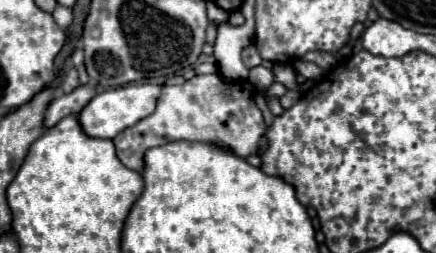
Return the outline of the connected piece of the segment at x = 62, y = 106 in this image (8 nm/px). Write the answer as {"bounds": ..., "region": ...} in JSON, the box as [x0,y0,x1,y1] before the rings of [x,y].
{"bounds":[44,85,96,127],"region":[[[80,85],[72,93],[52,99],[46,109],[46,115],[44,115],[44,127],[56,125],[56,121],[64,119],[66,115],[80,113],[88,105],[88,101],[94,97],[94,93],[96,91],[92,85]]]}

